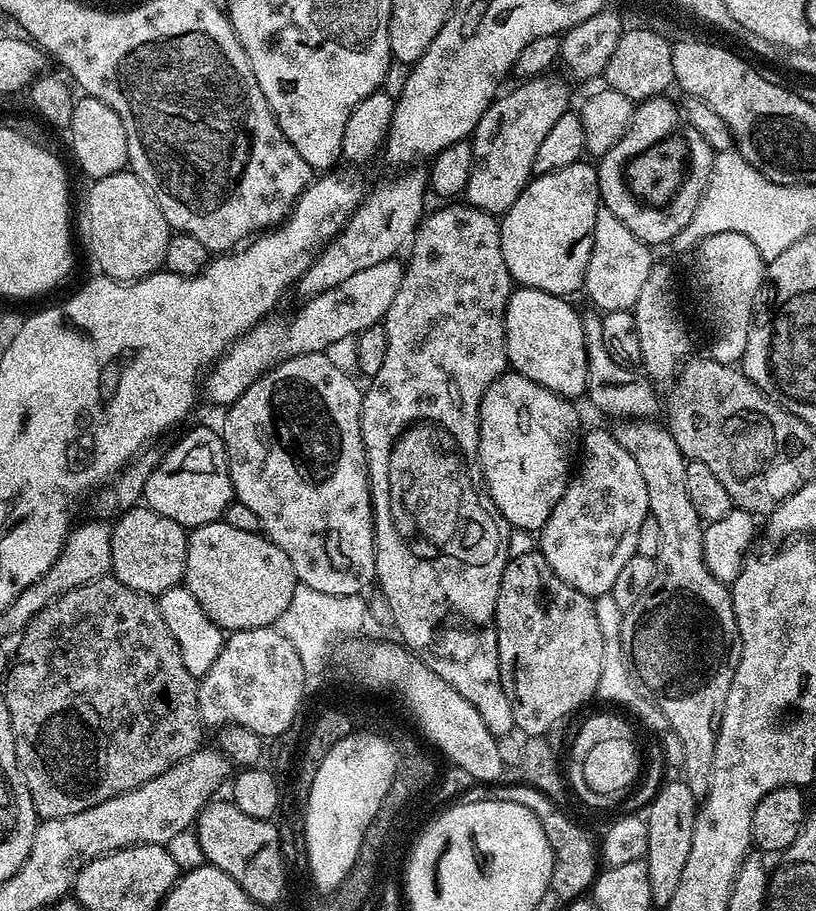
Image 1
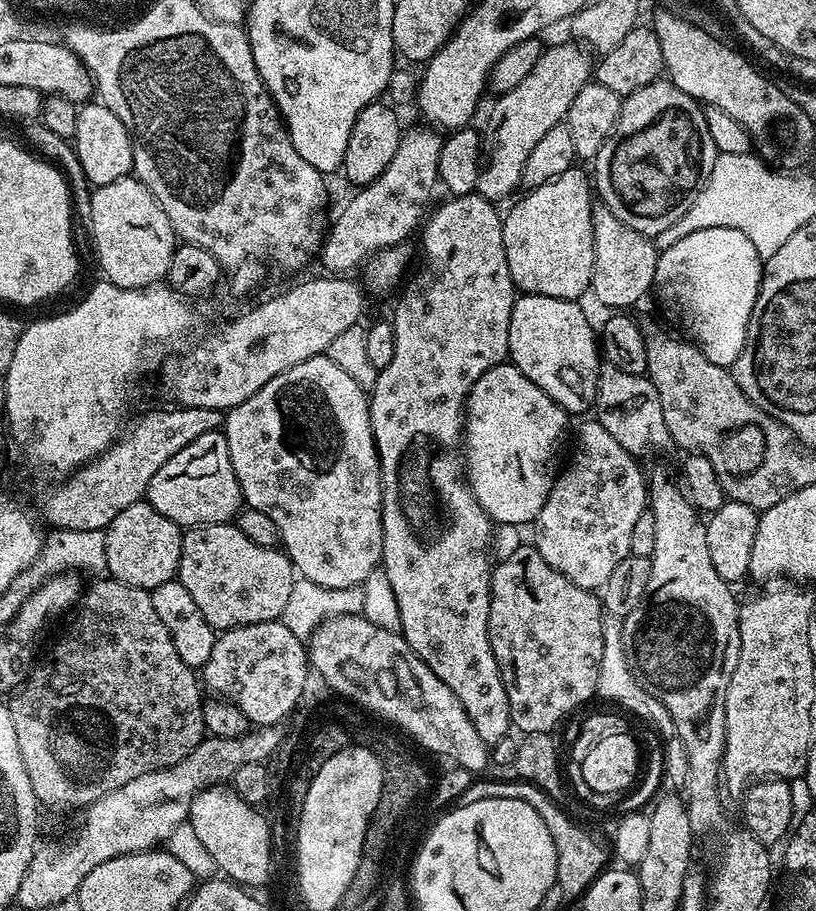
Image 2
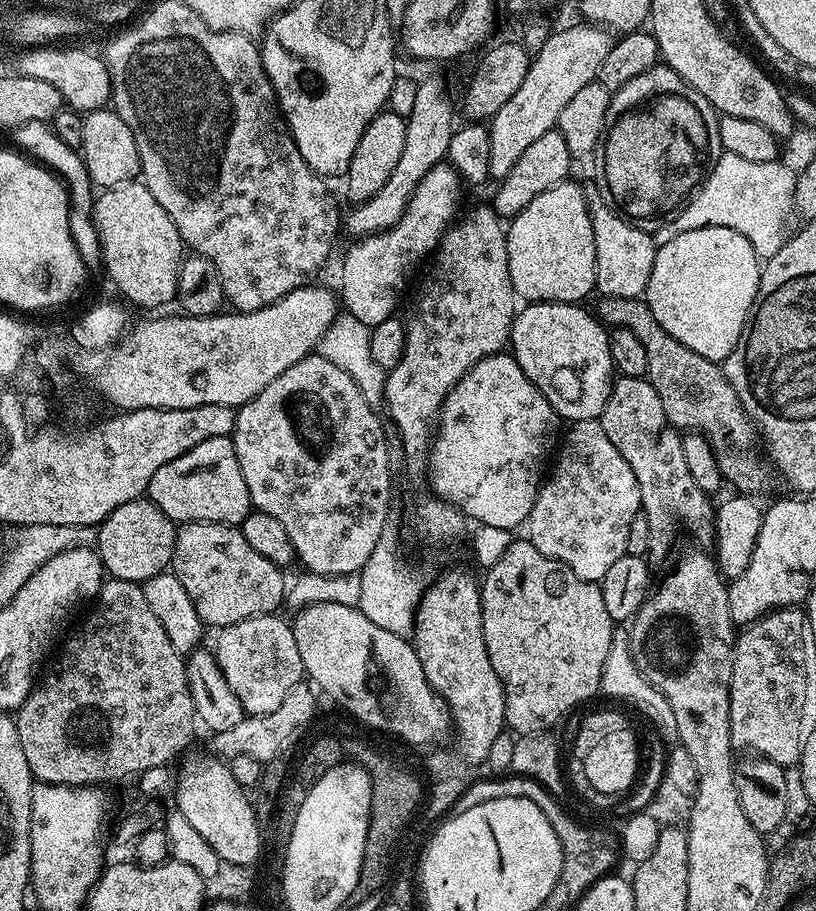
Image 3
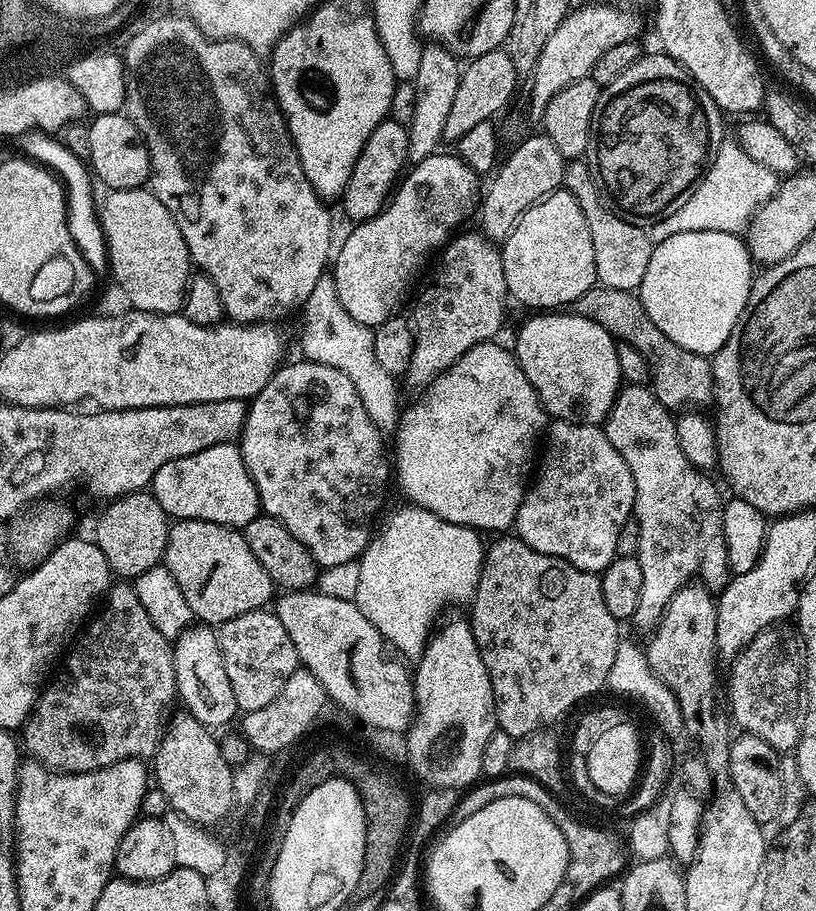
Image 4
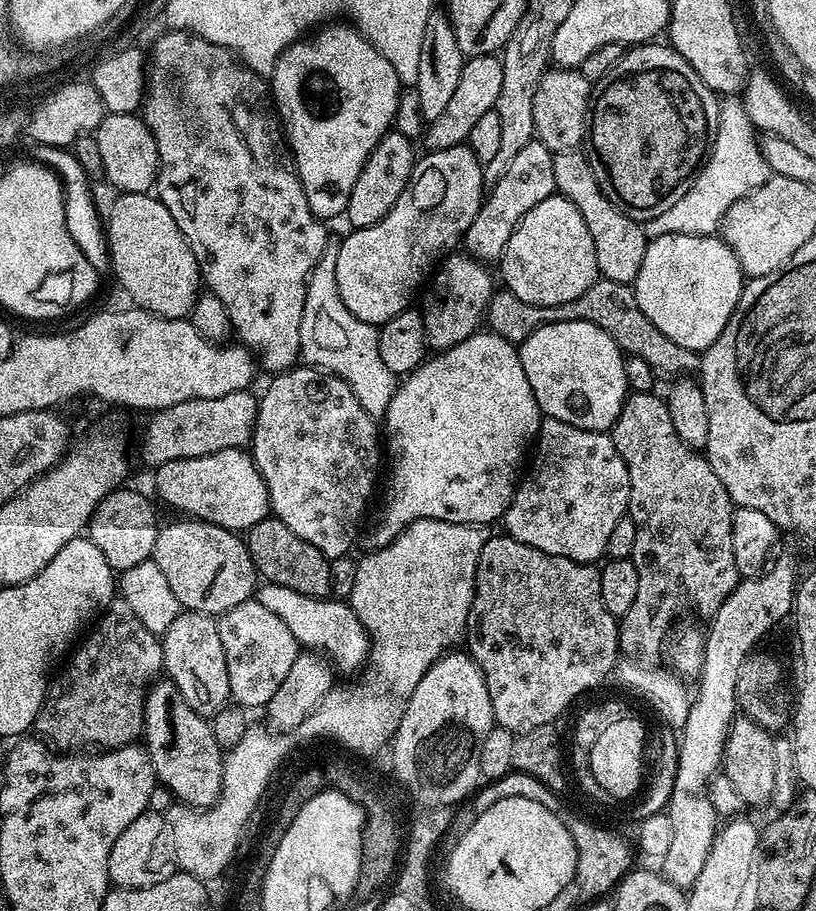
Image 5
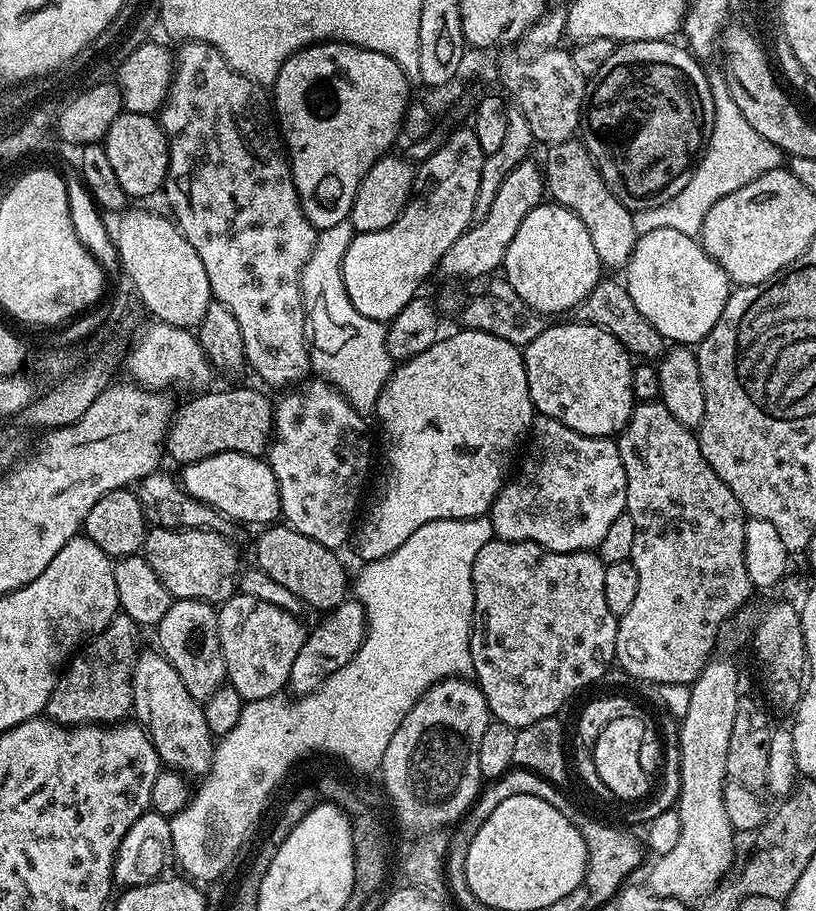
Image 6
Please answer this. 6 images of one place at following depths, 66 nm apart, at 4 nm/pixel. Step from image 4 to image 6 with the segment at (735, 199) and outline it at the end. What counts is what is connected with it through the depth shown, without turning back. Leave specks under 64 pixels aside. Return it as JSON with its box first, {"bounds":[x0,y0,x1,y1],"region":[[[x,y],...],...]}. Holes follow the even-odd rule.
{"bounds":[632,71,781,236],"region":[[[709,71],[708,85],[714,98],[712,134],[707,137],[706,147],[695,165],[690,182],[686,182],[686,190],[682,190],[682,194],[678,194],[670,202],[635,213],[632,221],[638,234],[650,230],[682,230],[682,234],[696,236],[706,214],[722,197],[746,186],[763,172],[781,167],[780,149],[766,142],[766,138],[762,138],[762,134],[758,134],[758,130],[754,130],[754,126],[750,126],[750,122],[742,118],[742,110],[738,110],[738,102],[734,102],[730,94],[723,71]]]}

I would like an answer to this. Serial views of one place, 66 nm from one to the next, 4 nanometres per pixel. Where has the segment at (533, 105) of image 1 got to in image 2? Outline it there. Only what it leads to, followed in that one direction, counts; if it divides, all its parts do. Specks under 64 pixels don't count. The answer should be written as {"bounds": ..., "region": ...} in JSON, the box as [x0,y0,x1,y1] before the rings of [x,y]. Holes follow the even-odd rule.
{"bounds":[476,44,593,202],"region":[[[572,44],[545,47],[538,58],[538,66],[534,66],[514,90],[495,97],[496,105],[489,110],[488,121],[482,127],[482,167],[476,187],[487,200],[501,202],[515,188],[521,187],[522,166],[526,166],[530,150],[534,150],[538,141],[549,130],[554,130],[554,126],[565,123],[574,98],[578,98],[578,90],[593,79],[593,57],[583,47]]]}

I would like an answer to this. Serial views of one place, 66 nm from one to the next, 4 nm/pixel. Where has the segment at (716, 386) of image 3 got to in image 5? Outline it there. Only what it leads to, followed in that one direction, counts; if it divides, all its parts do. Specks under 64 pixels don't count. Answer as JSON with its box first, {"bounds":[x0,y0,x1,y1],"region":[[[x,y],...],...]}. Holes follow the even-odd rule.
{"bounds":[486,278,700,382],"region":[[[598,278],[590,286],[590,290],[574,298],[574,302],[562,302],[549,308],[522,302],[522,298],[518,298],[510,291],[496,290],[493,291],[492,303],[489,304],[486,313],[487,327],[517,346],[542,326],[554,322],[579,320],[606,330],[606,334],[614,338],[621,352],[642,358],[642,362],[647,362],[650,370],[654,370],[654,374],[661,381],[668,382],[676,377],[684,378],[699,369],[700,356],[697,353],[686,350],[686,346],[678,346],[678,342],[670,342],[670,338],[666,338],[666,334],[662,334],[662,330],[658,330],[658,326],[654,326],[654,322],[650,322],[646,314],[642,314],[642,306],[638,306],[636,290],[632,284]]]}

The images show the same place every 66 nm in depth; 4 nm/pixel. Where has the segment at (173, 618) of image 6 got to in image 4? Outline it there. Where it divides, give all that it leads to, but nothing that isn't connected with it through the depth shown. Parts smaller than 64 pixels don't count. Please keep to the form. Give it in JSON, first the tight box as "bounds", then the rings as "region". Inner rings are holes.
{"bounds":[172,622,238,730],"region":[[[199,622],[193,623],[183,636],[179,636],[172,644],[172,657],[176,667],[176,694],[179,703],[209,730],[227,729],[231,725],[228,723],[237,719],[238,709],[234,689],[230,687],[230,678],[222,662],[217,629]]]}

